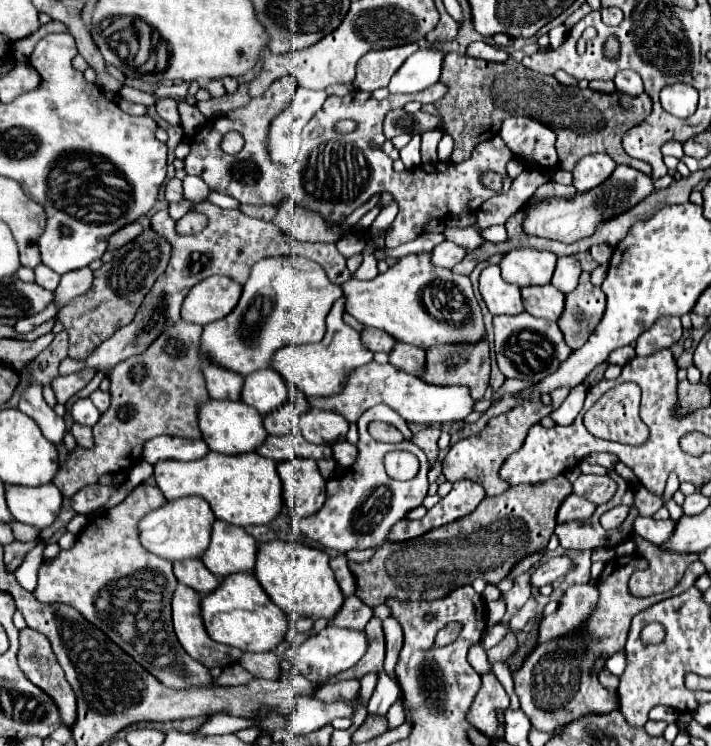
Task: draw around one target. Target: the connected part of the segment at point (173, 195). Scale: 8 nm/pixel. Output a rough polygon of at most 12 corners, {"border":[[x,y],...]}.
{"border":[[179,178],[167,182],[165,198],[169,204],[183,200]]}

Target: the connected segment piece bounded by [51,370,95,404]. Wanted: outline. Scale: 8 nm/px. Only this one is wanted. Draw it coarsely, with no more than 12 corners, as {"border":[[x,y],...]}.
{"border":[[93,370],[57,376],[51,388],[59,404],[83,390]]}

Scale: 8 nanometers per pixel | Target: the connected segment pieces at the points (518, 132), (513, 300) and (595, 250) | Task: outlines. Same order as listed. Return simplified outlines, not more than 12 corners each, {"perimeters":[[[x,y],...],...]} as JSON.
{"perimeters":[[[507,118],[499,136],[535,170],[559,164],[555,132],[533,118]],[[499,266],[479,276],[479,292],[493,316],[521,314],[519,286]],[[605,244],[591,248],[591,258],[597,264],[607,264],[611,248]]]}

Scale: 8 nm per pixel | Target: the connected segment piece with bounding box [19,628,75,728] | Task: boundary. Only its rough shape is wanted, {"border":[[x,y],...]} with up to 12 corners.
{"border":[[19,632],[21,670],[61,706],[71,728],[75,694],[47,636]]}

